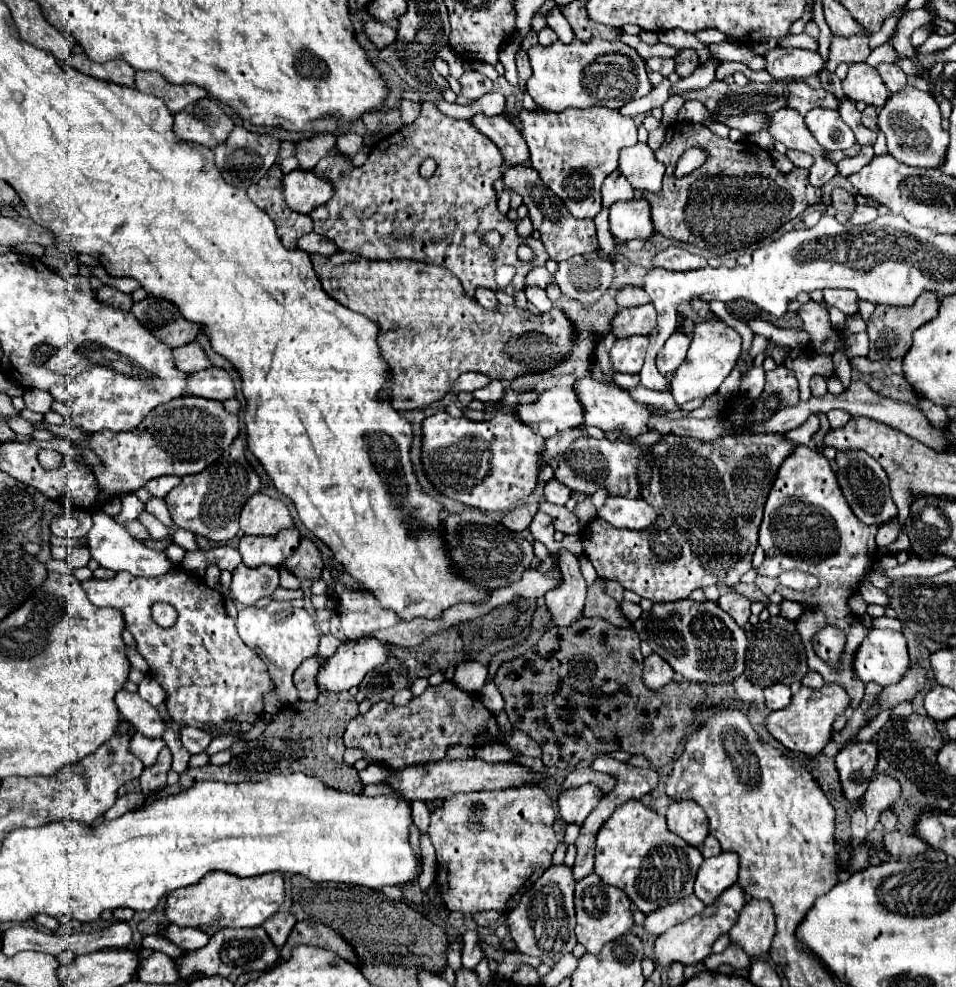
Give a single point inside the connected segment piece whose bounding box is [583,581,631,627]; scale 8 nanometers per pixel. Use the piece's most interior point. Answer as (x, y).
(598, 604)

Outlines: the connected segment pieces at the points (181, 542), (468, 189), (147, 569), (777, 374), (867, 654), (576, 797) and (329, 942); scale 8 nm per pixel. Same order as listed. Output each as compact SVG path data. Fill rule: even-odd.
M177 529L173 533L173 543L179 545L179 547L183 547L185 551L199 551L195 535L191 531L185 531L185 529Z
M431 101L421 105L419 117L411 125L405 125L397 133L377 141L371 147L371 153L365 165L353 167L349 157L333 151L329 157L321 159L315 165L313 173L329 181L333 179L335 183L335 195L325 205L315 207L309 213L309 217L313 219L313 231L317 235L333 239L341 251L361 255L369 261L413 259L413 261L423 261L429 265L449 269L461 281L469 297L473 297L477 287L489 287L497 291L499 285L495 281L495 271L501 265L515 267L515 277L507 287L503 287L505 293L513 295L513 291L525 287L523 279L527 271L537 265L543 265L545 259L549 257L541 241L533 237L527 237L525 245L533 249L535 257L531 261L521 261L517 257L517 245L521 243L521 237L515 231L515 223L497 211L497 195L493 191L493 183L501 179L501 173L503 173L501 153L495 149L493 141L477 133L473 125L439 113ZM427 157L433 157L437 161L437 171L429 179L423 179L419 175L419 165ZM491 229L497 229L503 235L503 247L499 247L497 251L491 251L481 243L481 237Z
M99 511L93 515L93 527L91 531L87 533L89 537L89 549L91 549L91 557L99 563L99 567L103 569L111 569L115 573L119 571L129 571L133 575L145 575L145 577L151 577L151 575L161 575L161 573L167 573L173 569L171 561L165 557L165 553L161 551L153 551L149 547L145 547L141 541L133 539L121 525L117 525L107 513Z
M779 365L775 371L769 371L763 397L765 393L781 393L781 397L785 399L799 399L799 385L793 371L785 369L783 365Z
M871 629L869 635L859 645L855 657L853 657L853 671L855 677L863 683L875 681L883 687L895 685L903 679L903 675L909 669L909 657L907 657L907 641L901 631L885 631L885 629Z
M581 785L575 789L565 789L561 791L557 805L559 805L559 813L567 823L583 823L585 817L595 809L595 805L601 801L603 791L593 785Z
M297 923L287 939L287 943L283 945L281 949L281 957L283 959L289 959L291 957L291 951L295 945L315 945L315 947L323 947L323 949L329 949L333 953L337 953L339 957L355 963L357 957L353 957L353 949L349 949L349 945L337 937L329 927L325 925L311 925L311 923Z

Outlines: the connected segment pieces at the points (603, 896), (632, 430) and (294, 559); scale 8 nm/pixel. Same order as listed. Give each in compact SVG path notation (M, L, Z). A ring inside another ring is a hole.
M591 873L585 879L577 881L575 889L575 909L577 909L577 941L587 947L589 953L599 953L601 947L615 937L627 933L633 927L633 905L631 899L617 887L605 885L599 875Z
M581 379L575 381L573 389L577 389L577 393L581 393L581 403L585 405L585 425L595 425L599 427L603 433L611 433L617 431L623 439L635 439L641 437L645 433L649 433L649 419L651 417L666 417L666 418L679 418L679 414L689 414L690 411L684 411L675 402L675 407L679 410L659 413L657 409L651 409L645 403L635 401L627 391L619 389L617 385L607 385L607 383L599 383L593 379Z
M301 537L299 549L289 559L285 559L283 565L293 571L299 579L313 579L321 575L323 559L317 545L309 537Z

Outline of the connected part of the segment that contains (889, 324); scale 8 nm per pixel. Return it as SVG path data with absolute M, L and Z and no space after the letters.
M923 291L917 301L911 307L889 307L889 305L877 305L871 321L867 323L867 335L871 339L871 351L869 359L881 359L881 357L903 357L911 347L911 333L925 325L927 321L935 319L939 311L939 299L933 291Z

